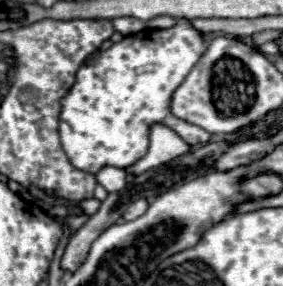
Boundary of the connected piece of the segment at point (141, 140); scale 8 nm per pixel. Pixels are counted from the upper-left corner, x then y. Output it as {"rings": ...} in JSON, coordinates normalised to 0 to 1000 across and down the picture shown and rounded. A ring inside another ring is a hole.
{"rings":[[[636,63],[608,98],[587,105],[509,105],[466,126],[445,126],[431,147],[396,154],[382,175],[332,182],[276,245],[269,287],[247,308],[247,322],[219,350],[219,399],[212,399],[212,497],[247,552],[247,566],[318,608],[339,608],[367,580],[403,587],[459,587],[473,566],[516,545],[523,531],[523,462],[537,427],[565,427],[608,455],[643,490],[678,490],[678,510],[728,503],[742,490],[742,469],[714,455],[707,441],[686,441],[671,427],[629,420],[601,399],[601,336],[608,322],[643,294],[643,280],[664,266],[678,231],[707,210],[707,196],[728,182],[735,147],[700,112],[671,70]]]}

